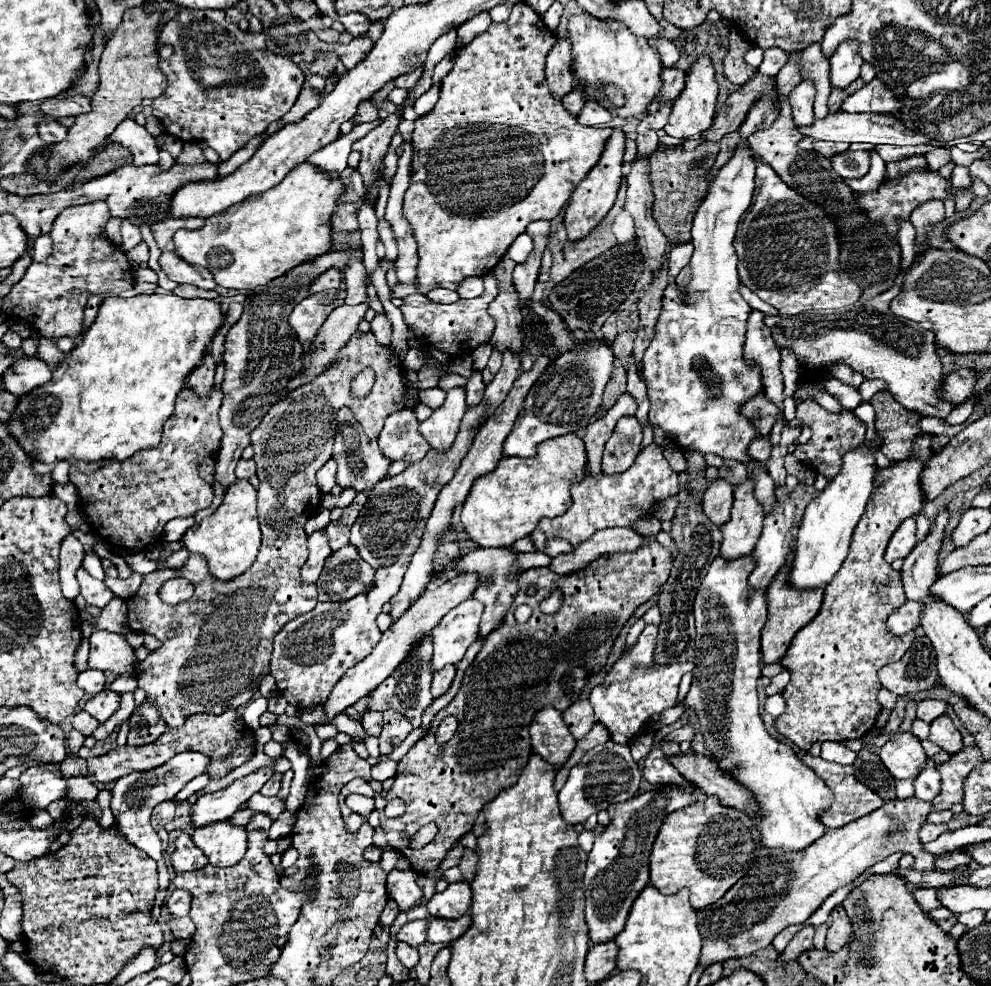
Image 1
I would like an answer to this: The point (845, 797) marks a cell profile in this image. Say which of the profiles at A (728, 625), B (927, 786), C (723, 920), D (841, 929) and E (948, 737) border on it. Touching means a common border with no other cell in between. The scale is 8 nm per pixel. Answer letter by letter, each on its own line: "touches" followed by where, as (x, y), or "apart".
A: touches (826, 785)
B: apart
C: touches (858, 818)
D: apart
E: apart

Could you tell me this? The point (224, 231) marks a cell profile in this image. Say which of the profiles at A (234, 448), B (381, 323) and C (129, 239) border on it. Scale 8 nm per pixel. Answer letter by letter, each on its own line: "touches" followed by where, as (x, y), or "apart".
A: touches (290, 270)
B: apart
C: apart

